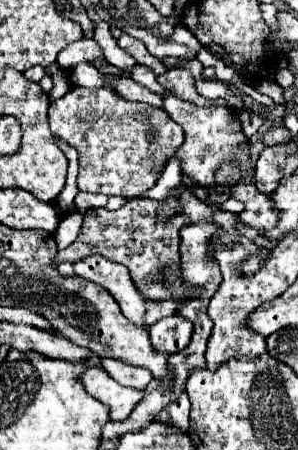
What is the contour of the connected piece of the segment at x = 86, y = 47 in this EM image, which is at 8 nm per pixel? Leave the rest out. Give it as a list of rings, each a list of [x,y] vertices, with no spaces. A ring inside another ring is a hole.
[[[84,37],[84,39],[80,39],[80,41],[76,41],[76,43],[68,45],[68,47],[64,47],[64,51],[58,55],[56,61],[58,61],[58,65],[64,71],[68,71],[68,69],[76,67],[82,61],[92,63],[94,59],[104,61],[104,57],[100,57],[100,49],[96,49],[96,41]]]

